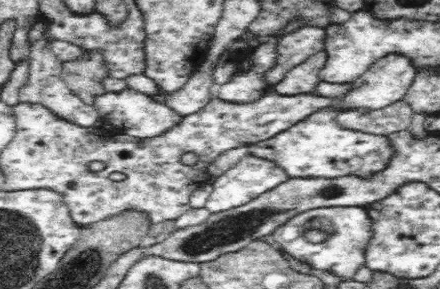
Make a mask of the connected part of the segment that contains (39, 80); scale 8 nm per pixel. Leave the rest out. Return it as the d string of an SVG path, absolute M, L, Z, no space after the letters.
M46 38L31 48L29 57L32 68L31 78L28 86L19 95L19 103L41 105L51 111L58 119L63 119L79 127L95 127L101 122L97 109L83 104L81 99L69 90L62 76L62 62L50 49L50 44Z

